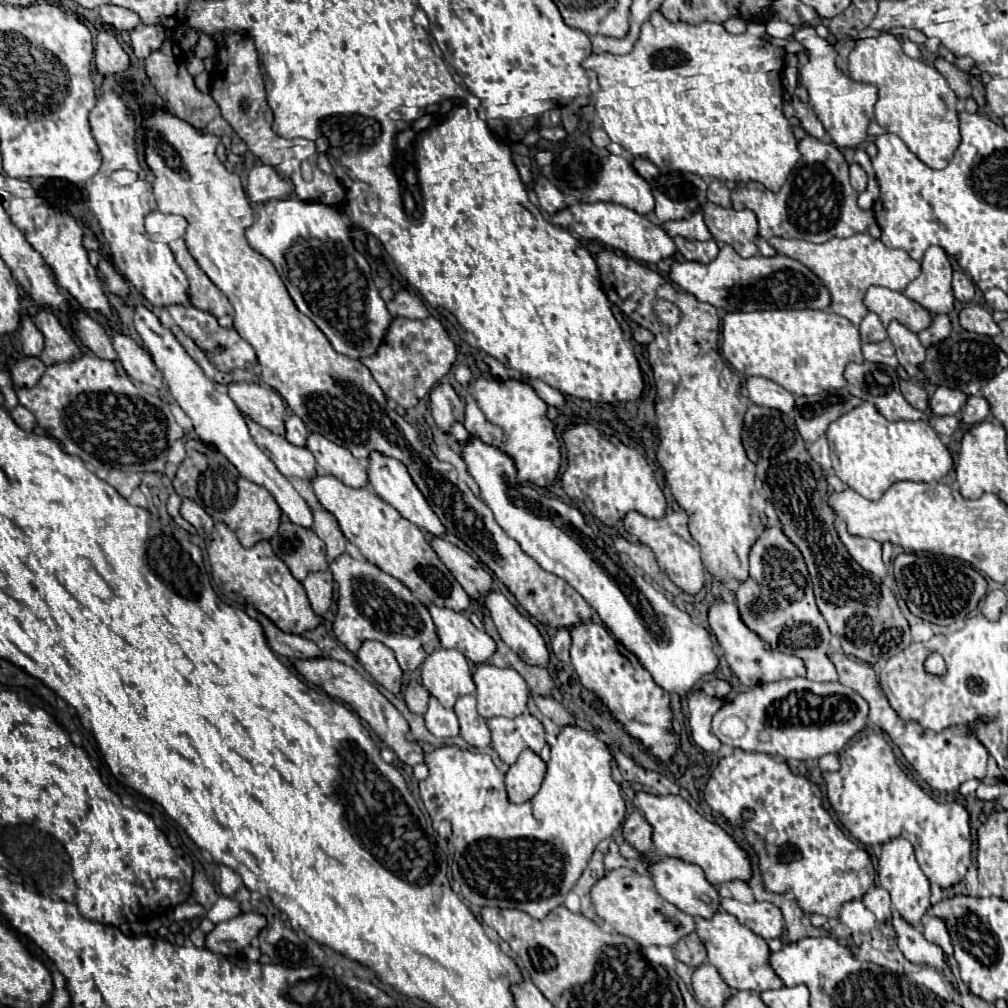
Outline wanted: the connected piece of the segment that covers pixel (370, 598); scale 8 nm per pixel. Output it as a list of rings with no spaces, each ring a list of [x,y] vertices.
[[[343,554],[329,564],[339,582],[339,610],[333,622],[333,634],[351,652],[357,652],[365,640],[379,640],[395,652],[401,670],[415,670],[439,648],[433,620],[423,602],[419,602],[397,578],[385,574],[369,562],[353,560]]]

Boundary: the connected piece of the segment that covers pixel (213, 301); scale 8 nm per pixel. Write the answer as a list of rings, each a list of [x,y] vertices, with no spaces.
[[[181,238],[173,240],[169,244],[169,248],[175,254],[175,262],[179,264],[179,268],[185,272],[185,276],[189,280],[187,296],[189,296],[191,304],[199,310],[213,314],[215,318],[221,318],[225,314],[233,314],[233,306],[231,306],[229,298],[197,266],[195,258],[189,254],[189,250],[185,246],[185,240],[181,240]]]

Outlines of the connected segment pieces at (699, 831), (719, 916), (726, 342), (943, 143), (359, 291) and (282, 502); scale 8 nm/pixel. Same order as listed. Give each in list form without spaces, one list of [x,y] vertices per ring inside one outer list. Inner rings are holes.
[[[637,792],[633,802],[653,826],[655,850],[661,856],[679,858],[683,862],[701,866],[705,870],[707,880],[715,886],[729,884],[733,880],[749,882],[753,874],[749,854],[719,824],[709,822],[699,812],[695,812],[695,808],[691,808],[687,800],[683,800],[681,796],[655,796],[647,792]]]
[[[721,910],[711,920],[695,918],[695,924],[697,924],[697,934],[699,934],[699,938],[703,940],[703,944],[707,948],[709,964],[713,964],[719,970],[719,974],[723,976],[723,980],[731,988],[763,992],[763,990],[783,986],[781,978],[773,972],[773,968],[769,964],[771,950],[769,950],[767,942],[761,936],[753,934],[747,926],[739,924],[737,918],[733,918],[731,914]]]
[[[755,310],[729,312],[723,318],[723,356],[745,376],[763,376],[781,384],[793,396],[813,396],[847,386],[843,376],[849,362],[861,362],[859,328],[831,310]]]
[[[881,34],[879,38],[857,40],[855,50],[849,54],[849,74],[853,80],[879,88],[875,120],[887,132],[897,134],[923,164],[933,170],[943,170],[951,162],[961,144],[959,116],[955,110],[957,96],[935,66],[909,58],[901,48],[901,40],[891,34]]]
[[[287,198],[287,200],[265,202],[259,210],[259,218],[247,228],[245,236],[253,250],[257,250],[259,254],[263,254],[273,262],[295,306],[319,326],[319,330],[327,336],[331,346],[339,354],[361,360],[377,354],[387,334],[387,328],[393,322],[393,316],[389,314],[385,302],[379,296],[377,286],[373,284],[369,262],[365,260],[363,254],[355,250],[353,242],[349,244],[349,226],[351,226],[349,216],[333,206],[305,202],[299,198]]]
[[[145,306],[135,308],[135,328],[137,328],[145,348],[151,352],[155,366],[163,372],[171,396],[177,400],[177,404],[183,408],[183,412],[193,420],[193,426],[195,426],[199,438],[207,444],[213,444],[221,454],[225,454],[243,478],[267,488],[273,494],[273,498],[277,500],[283,514],[287,514],[287,518],[293,524],[299,524],[299,526],[311,530],[313,528],[313,512],[311,512],[309,504],[301,498],[301,494],[293,488],[293,484],[277,470],[277,466],[271,462],[271,458],[267,458],[257,448],[257,444],[249,436],[247,424],[245,424],[241,412],[237,410],[235,402],[227,394],[215,390],[213,380],[209,380],[203,374],[203,370],[183,350],[183,346],[177,342],[177,338],[171,334],[171,330],[163,328],[159,324],[157,316],[151,310],[147,310]]]

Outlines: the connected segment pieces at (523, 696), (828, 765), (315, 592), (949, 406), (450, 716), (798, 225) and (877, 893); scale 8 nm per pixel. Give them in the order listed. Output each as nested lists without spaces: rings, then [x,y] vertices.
[[[491,662],[479,664],[475,674],[473,674],[475,686],[477,686],[477,710],[483,718],[493,718],[493,716],[505,716],[505,718],[515,718],[521,716],[527,710],[527,700],[529,700],[529,688],[527,682],[521,678],[521,674],[513,668],[497,668]]]
[[[827,754],[819,759],[819,767],[822,771],[837,771],[840,769],[840,761],[838,755]]]
[[[313,572],[303,580],[305,592],[315,614],[325,614],[333,602],[333,576],[331,572]]]
[[[939,386],[929,400],[929,406],[931,406],[931,412],[937,416],[951,416],[963,408],[965,400],[967,400],[967,394],[963,394],[961,390]]]
[[[437,698],[429,700],[429,708],[425,714],[425,724],[431,734],[437,738],[459,736],[459,720],[453,710],[447,710]]]
[[[813,136],[799,140],[801,160],[791,170],[787,182],[779,192],[765,190],[762,184],[749,181],[737,183],[731,191],[733,208],[749,208],[757,214],[759,236],[765,240],[773,236],[799,238],[807,242],[827,242],[831,238],[847,238],[865,232],[875,222],[873,212],[857,206],[857,190],[849,182],[849,170],[843,154],[835,144],[821,142]]]
[[[871,886],[867,894],[861,898],[861,902],[875,914],[879,922],[887,922],[891,918],[891,900],[889,892],[881,886]]]

